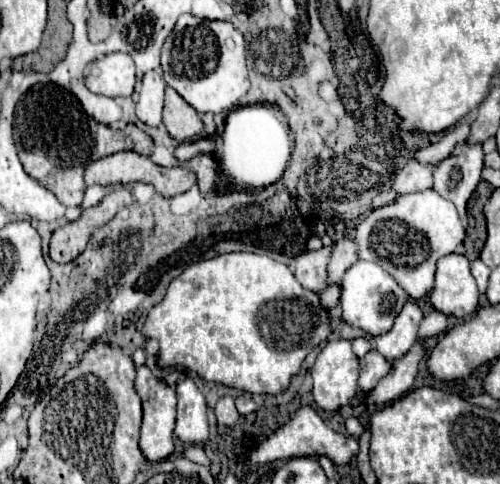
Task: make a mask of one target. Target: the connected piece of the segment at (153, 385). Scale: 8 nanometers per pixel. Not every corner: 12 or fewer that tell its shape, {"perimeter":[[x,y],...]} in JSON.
{"perimeter":[[143,365],[139,447],[145,461],[173,453],[175,389]]}

